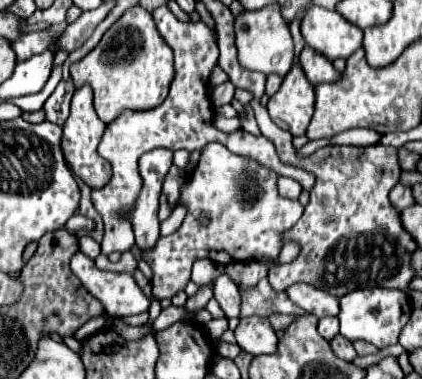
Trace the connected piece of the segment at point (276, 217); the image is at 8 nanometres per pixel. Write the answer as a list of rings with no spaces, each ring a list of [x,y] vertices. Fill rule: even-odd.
[[[221,143],[205,145],[197,167],[181,187],[179,205],[187,207],[181,227],[167,237],[159,237],[153,253],[145,257],[153,269],[153,295],[161,301],[181,291],[191,277],[193,261],[201,257],[209,257],[219,265],[257,259],[257,255],[275,259],[281,251],[281,233],[297,223],[303,209],[299,201],[279,197],[275,179],[273,171],[267,171],[253,159],[231,153]],[[249,181],[257,181],[257,189],[261,189],[253,201],[245,201]]]

